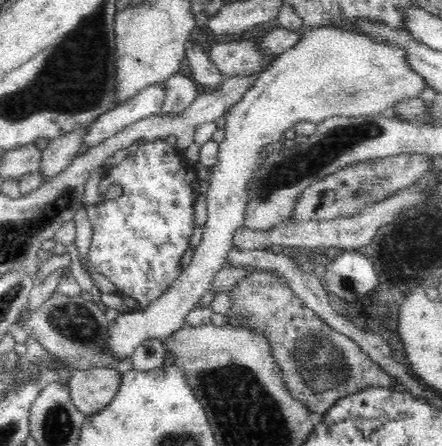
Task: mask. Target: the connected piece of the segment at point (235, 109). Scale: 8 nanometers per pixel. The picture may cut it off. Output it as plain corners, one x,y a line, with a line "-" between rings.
313,27
302,33
298,42
280,53
269,68
260,73
248,92
242,94
242,100
225,113
224,141
219,144
218,162
208,178
207,223
191,262
166,293
146,306
146,310
125,311
114,323
110,322
107,352
121,362
131,358
146,340
170,339
186,325
186,316
209,292
214,276
228,266
234,230
245,226
246,204
258,162
272,142
284,140
286,130
306,120
320,125
332,116
391,116
402,98
418,98
424,88
426,83
410,67
406,51
396,45
336,27

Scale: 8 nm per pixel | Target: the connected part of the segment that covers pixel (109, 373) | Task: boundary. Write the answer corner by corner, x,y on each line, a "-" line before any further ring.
114,369
73,371
69,382
71,400
80,413
88,416
102,411
116,397
122,374

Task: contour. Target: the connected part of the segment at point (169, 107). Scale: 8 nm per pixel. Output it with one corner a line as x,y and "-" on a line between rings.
174,74
166,80
166,98
164,98
164,106
161,108
161,114
173,114
178,116
182,114
198,96
200,87
196,81
180,75

